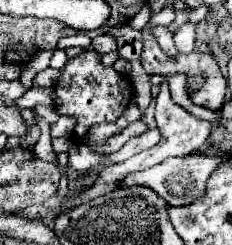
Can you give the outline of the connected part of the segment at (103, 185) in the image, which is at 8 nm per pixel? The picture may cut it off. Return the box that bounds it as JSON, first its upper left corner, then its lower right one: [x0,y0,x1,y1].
[64,81,212,209]

